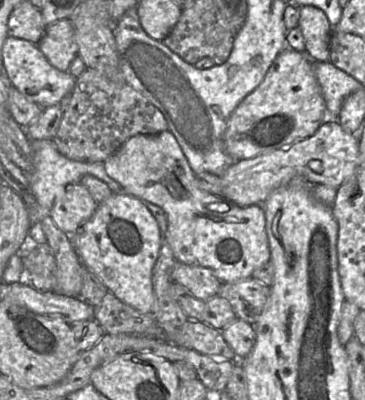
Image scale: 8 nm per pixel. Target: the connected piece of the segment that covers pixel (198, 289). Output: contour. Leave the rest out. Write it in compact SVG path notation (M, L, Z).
M181 262L174 265L171 281L184 286L194 297L203 301L217 295L222 284L210 269Z

